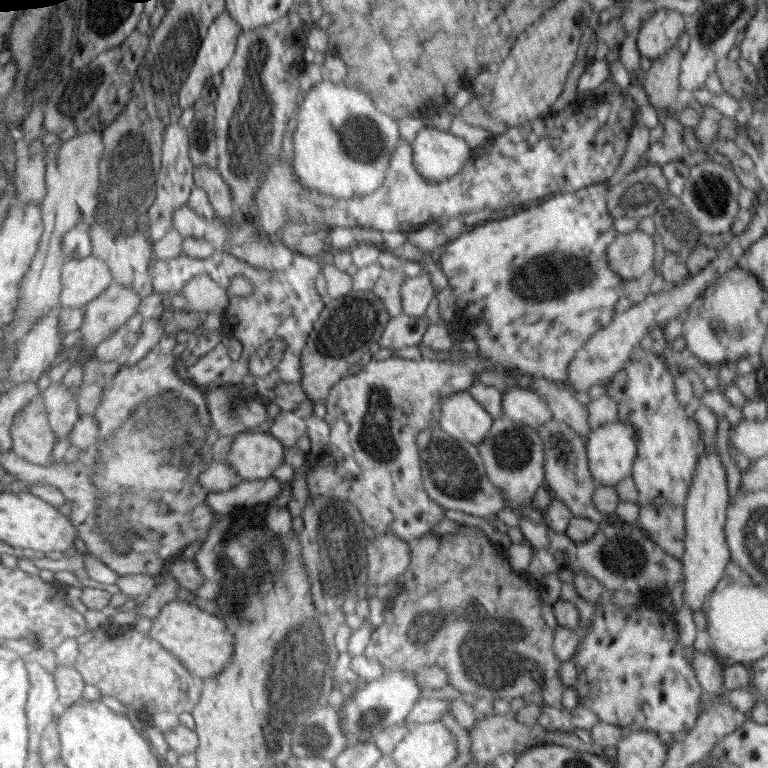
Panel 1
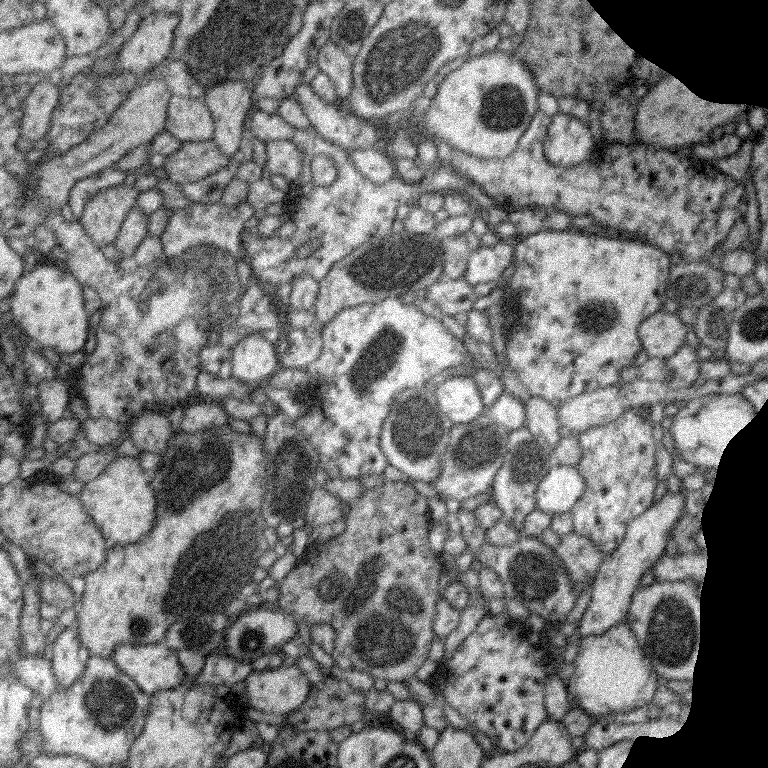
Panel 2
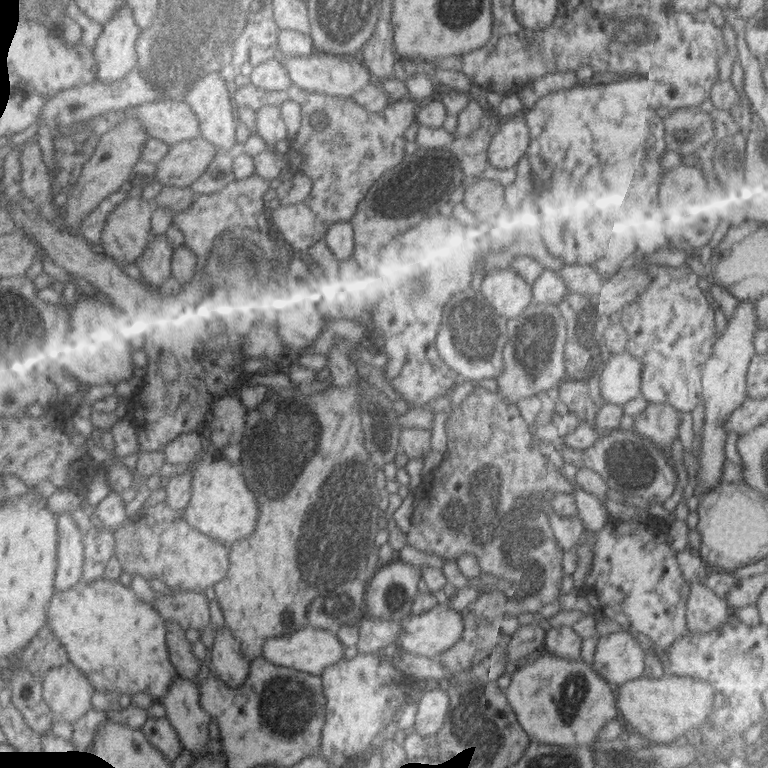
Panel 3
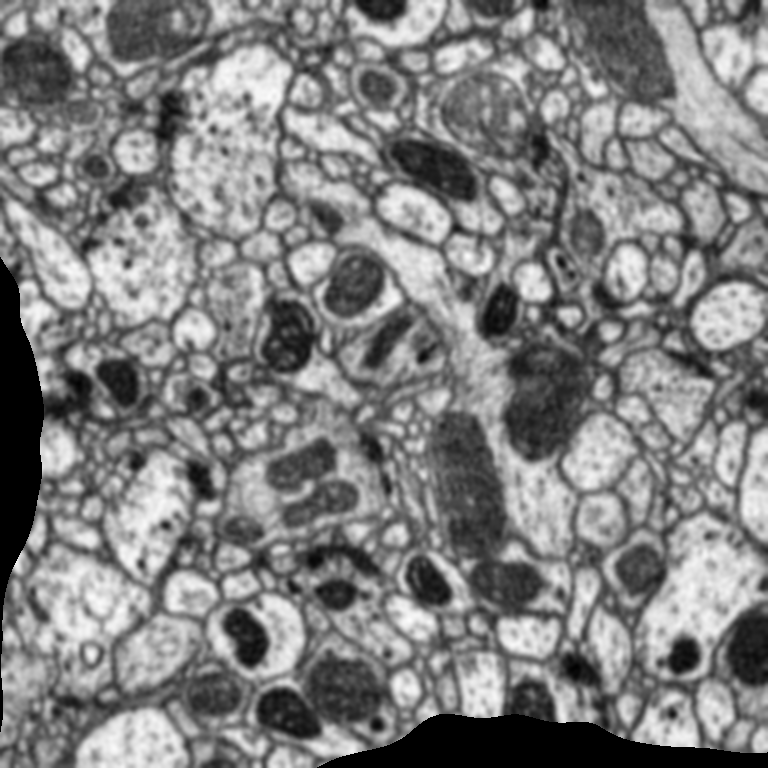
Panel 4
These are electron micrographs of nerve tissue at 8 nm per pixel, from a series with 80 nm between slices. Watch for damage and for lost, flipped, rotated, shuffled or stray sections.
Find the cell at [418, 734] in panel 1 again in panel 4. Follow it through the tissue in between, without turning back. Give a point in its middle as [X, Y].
[419, 624]

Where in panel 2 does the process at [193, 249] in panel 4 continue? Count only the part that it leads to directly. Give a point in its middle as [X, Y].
[616, 461]

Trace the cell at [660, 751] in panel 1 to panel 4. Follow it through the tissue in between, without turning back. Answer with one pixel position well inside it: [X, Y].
[187, 592]

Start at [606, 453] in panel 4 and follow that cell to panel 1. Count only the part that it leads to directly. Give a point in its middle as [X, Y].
[199, 642]

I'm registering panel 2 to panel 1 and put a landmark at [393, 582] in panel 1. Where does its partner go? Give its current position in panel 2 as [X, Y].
[326, 533]

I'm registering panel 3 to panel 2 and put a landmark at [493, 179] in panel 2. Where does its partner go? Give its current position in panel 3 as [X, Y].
[480, 71]

